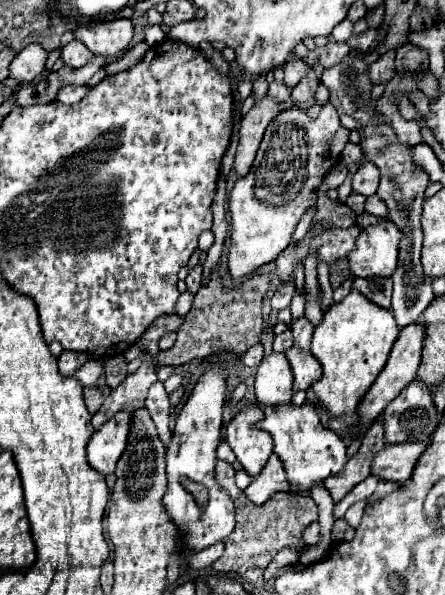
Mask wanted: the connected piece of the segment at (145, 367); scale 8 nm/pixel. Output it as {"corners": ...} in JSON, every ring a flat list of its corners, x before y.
{"corners":[[142,364,134,374,126,376,126,380,110,392,110,396,104,400,100,410,92,416,92,426,98,430,110,416,118,412,134,412,136,408,144,406,148,388,156,382,156,372,150,364]]}

